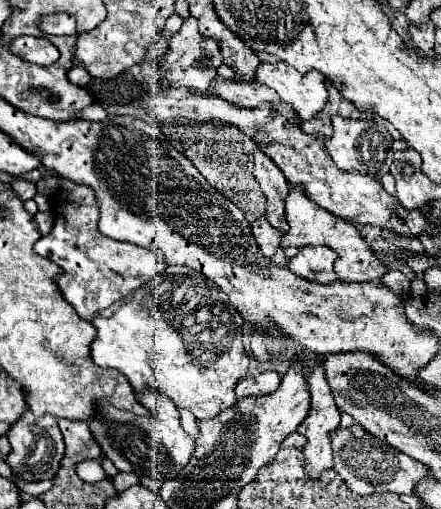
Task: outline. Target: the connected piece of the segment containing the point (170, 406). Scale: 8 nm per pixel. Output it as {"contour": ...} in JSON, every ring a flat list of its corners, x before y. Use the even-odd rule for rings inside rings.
{"contour":[[145,388,139,394,139,402,151,410,151,416,137,416,127,410,115,408,109,400,97,400,97,412,89,418,89,428,93,432,93,438,101,446,103,454,111,458,117,470,123,472,135,472,137,476,149,476,155,480,167,480,175,478,179,470,189,462,195,450,195,440,183,430,179,422,179,412,175,404,167,398,161,396,155,388],[113,426,125,426,125,434,115,438]]}

